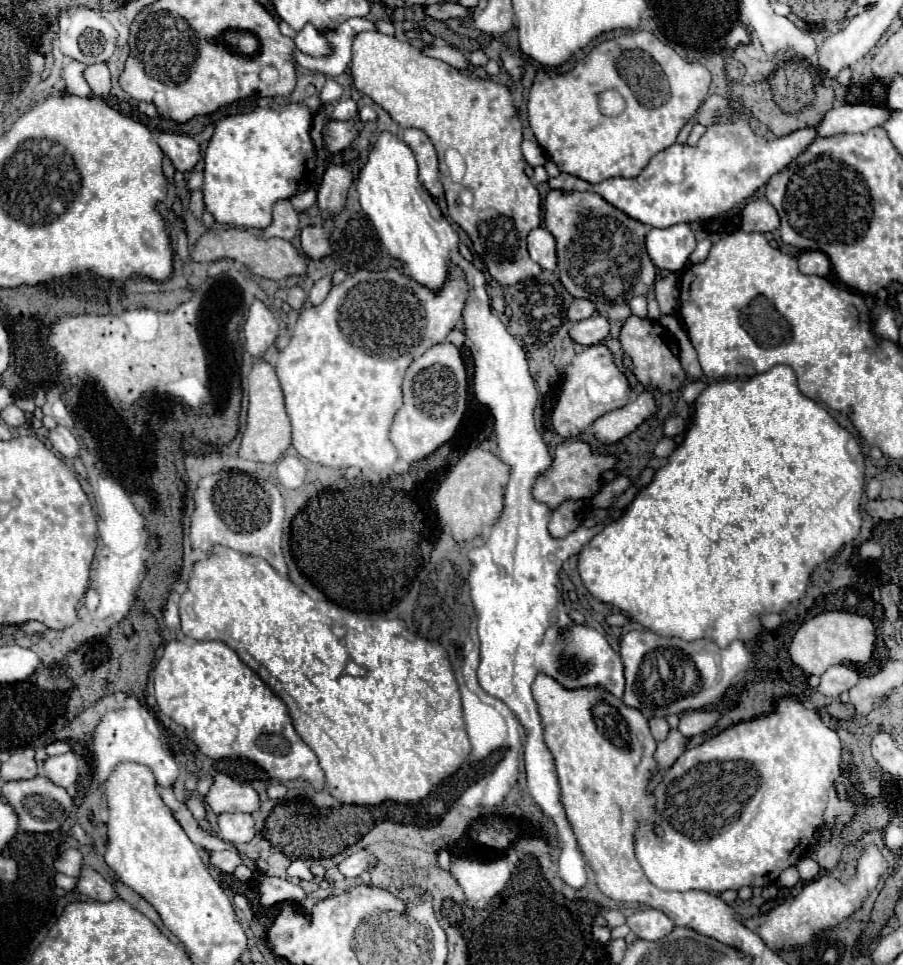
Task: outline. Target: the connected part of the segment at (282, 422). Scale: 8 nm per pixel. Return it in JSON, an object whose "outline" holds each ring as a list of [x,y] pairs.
{"outline":[[[259,360],[253,364],[253,370],[249,374],[249,416],[247,416],[247,428],[243,432],[239,456],[243,460],[249,458],[255,462],[275,462],[291,444],[289,432],[291,432],[291,424],[283,406],[283,392],[277,374],[265,360]]]}

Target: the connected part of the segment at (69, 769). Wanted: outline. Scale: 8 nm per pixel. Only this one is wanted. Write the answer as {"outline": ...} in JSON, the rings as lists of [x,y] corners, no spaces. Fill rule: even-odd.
{"outline":[[[67,752],[61,756],[47,758],[43,766],[43,774],[49,776],[49,780],[53,780],[57,786],[63,786],[63,788],[73,786],[79,776],[77,756],[73,752]]]}

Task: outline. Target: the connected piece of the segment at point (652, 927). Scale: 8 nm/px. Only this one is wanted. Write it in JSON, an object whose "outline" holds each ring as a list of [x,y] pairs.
{"outline":[[[643,908],[631,914],[627,918],[627,924],[643,940],[659,940],[675,928],[673,920],[655,908]]]}

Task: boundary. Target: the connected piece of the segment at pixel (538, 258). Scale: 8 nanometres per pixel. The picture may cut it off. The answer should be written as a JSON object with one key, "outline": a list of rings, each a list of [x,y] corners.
{"outline":[[[543,226],[535,228],[527,236],[527,250],[531,258],[545,270],[557,268],[557,256],[555,256],[555,238],[551,232]]]}

